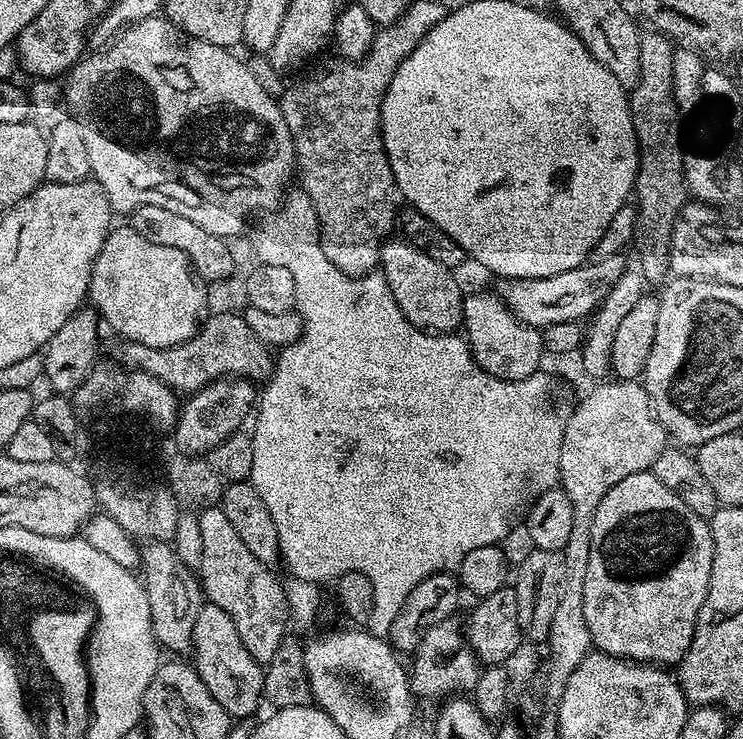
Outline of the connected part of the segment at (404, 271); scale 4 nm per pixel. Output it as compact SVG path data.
M403 238L384 241L378 268L390 286L390 294L394 294L394 302L398 302L398 310L402 310L413 326L426 332L452 334L463 325L465 293L460 292L453 269L442 266L442 262L434 262L434 258L422 254L422 250Z

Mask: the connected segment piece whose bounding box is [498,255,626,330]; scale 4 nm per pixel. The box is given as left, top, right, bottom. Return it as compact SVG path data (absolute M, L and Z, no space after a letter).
M623 255L592 258L574 270L566 270L550 278L501 279L498 296L509 311L532 328L542 330L546 326L554 326L554 322L583 321L600 307L606 294L610 294L610 286L622 278L626 270L624 259Z

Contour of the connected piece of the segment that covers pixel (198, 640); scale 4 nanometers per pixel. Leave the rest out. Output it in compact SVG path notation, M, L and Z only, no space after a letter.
M205 602L198 610L198 619L194 621L191 655L196 656L194 667L206 682L206 690L214 694L218 706L226 710L229 718L244 722L256 712L256 707L264 700L264 668L254 658L250 658L250 650L242 646L242 638L238 638L238 629L234 627L234 618L222 610L222 606L214 606Z

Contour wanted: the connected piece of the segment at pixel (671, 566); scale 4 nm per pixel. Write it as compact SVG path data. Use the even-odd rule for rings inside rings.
M651 470L630 474L630 478L622 478L618 486L614 486L598 502L598 510L594 510L594 518L590 526L590 562L586 565L586 590L584 591L584 609L586 610L586 626L590 630L590 638L593 645L599 651L611 656L621 656L623 660L635 660L641 664L654 664L657 666L676 666L680 659L686 654L686 650L692 641L694 626L698 614L702 610L702 602L708 593L708 583L710 582L710 566L714 558L714 546L710 538L710 526L708 520L703 516L694 514L678 494L674 494Z

